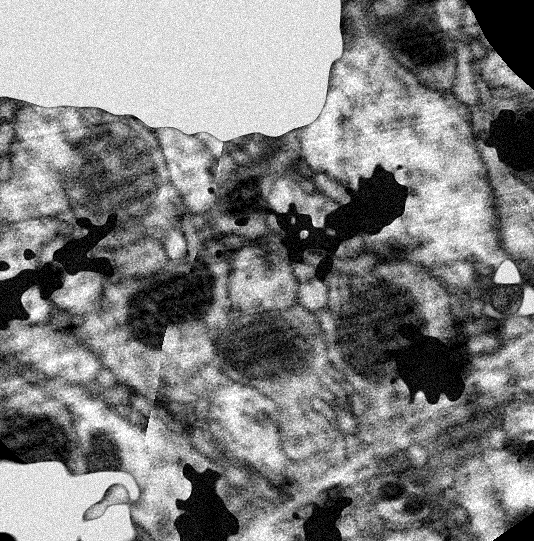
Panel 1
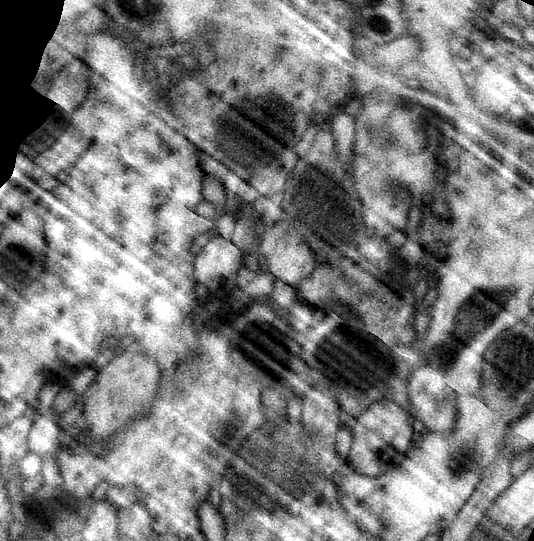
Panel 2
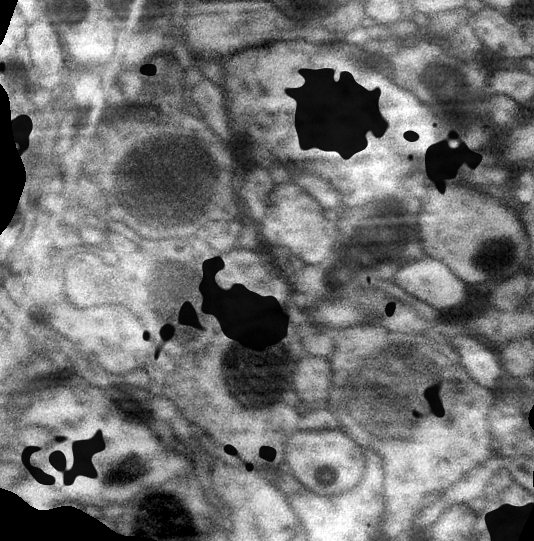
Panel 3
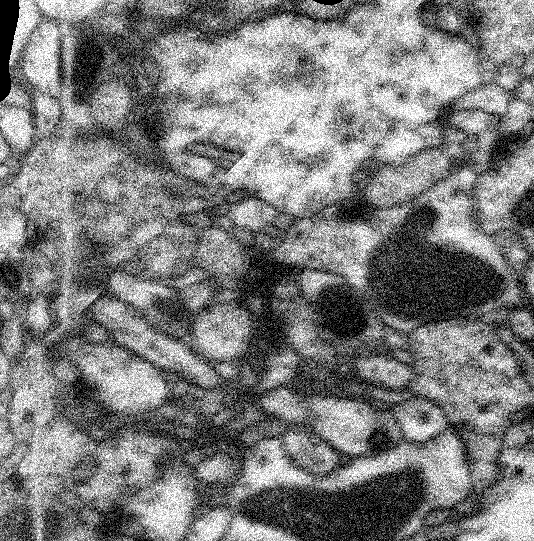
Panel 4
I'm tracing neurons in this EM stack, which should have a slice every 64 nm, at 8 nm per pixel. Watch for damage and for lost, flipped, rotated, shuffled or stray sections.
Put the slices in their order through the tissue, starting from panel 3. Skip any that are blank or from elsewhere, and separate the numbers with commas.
3, 1, 2, 4

